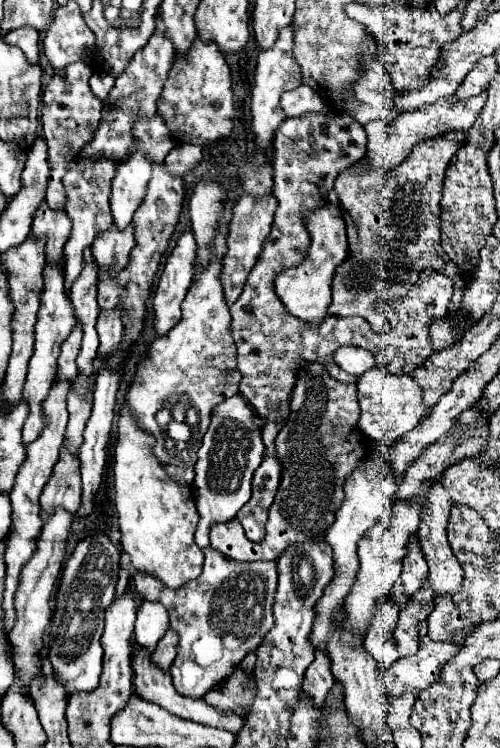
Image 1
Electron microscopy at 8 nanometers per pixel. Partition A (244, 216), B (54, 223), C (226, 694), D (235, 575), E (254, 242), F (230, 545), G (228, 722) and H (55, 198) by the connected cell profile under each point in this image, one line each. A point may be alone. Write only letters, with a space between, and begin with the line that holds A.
A E
B
C
D
F
G
H

